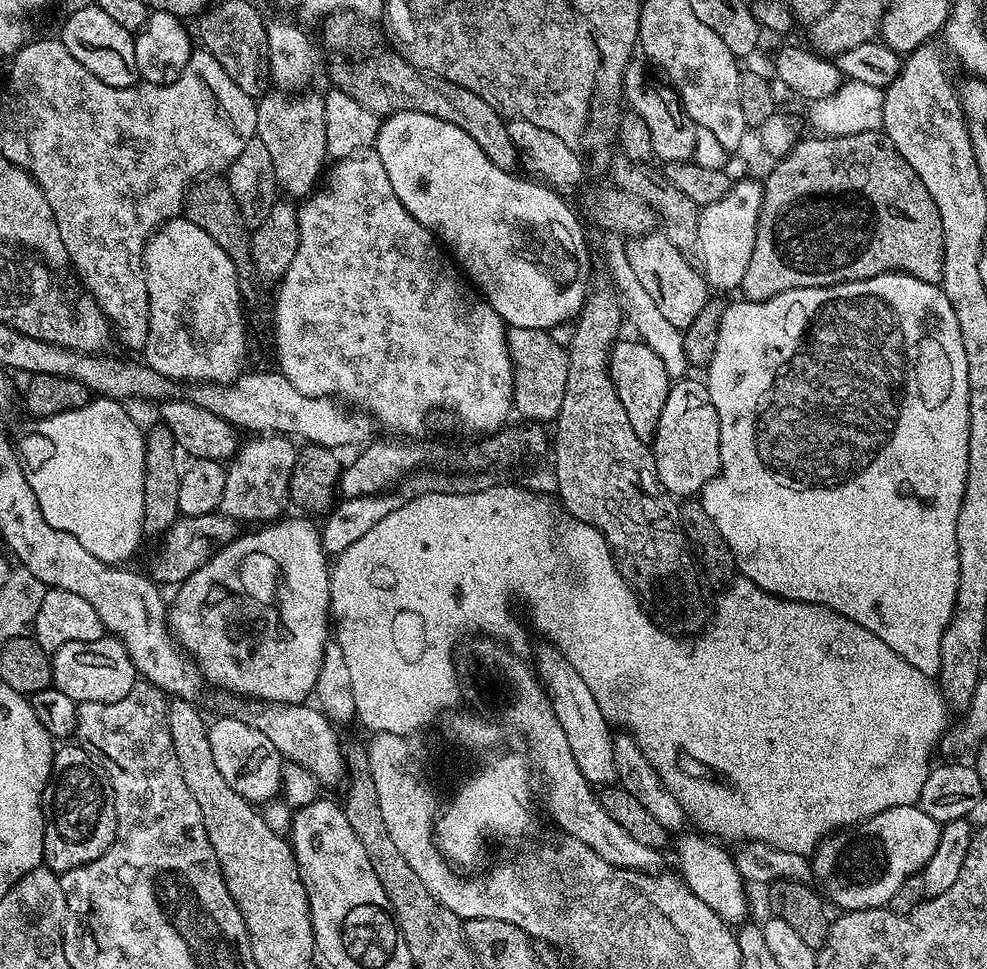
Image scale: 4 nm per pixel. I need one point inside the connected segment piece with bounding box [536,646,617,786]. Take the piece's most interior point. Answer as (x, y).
(577, 710)

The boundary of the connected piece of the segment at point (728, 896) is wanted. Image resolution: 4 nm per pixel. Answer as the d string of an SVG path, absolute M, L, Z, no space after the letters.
M681 835L679 837L679 839L681 838L680 845L676 848L677 854L680 855L678 872L683 883L688 885L694 895L702 898L702 902L706 902L706 906L710 906L710 910L714 910L716 916L722 917L725 924L729 926L743 925L749 919L747 892L749 889L746 887L745 880L740 876L733 855L719 848L719 846L722 847L719 843L713 842L703 835L695 835Z

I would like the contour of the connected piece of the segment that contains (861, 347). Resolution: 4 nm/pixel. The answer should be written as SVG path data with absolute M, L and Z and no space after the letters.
M887 272L878 274L874 278L842 282L834 286L821 288L795 288L786 290L769 300L737 299L737 304L729 303L722 314L722 322L718 326L718 346L714 350L714 358L706 369L706 383L708 393L714 402L714 410L718 410L720 423L720 473L705 486L698 499L700 505L710 514L710 522L718 526L718 534L731 550L736 563L736 572L743 579L754 582L762 590L772 596L780 596L783 600L797 600L807 604L821 604L832 608L838 614L858 622L870 634L882 638L894 654L898 654L910 666L922 670L922 674L936 678L940 675L942 662L942 636L954 614L954 604L958 594L958 510L962 510L962 498L966 490L966 476L968 474L968 459L970 458L970 398L968 397L968 367L966 366L966 350L962 346L962 334L958 326L958 318L954 318L954 306L950 306L950 298L946 298L944 289L939 284L922 282L905 272Z

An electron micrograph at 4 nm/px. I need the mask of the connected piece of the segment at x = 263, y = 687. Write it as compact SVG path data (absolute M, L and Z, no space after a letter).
M281 519L279 522L269 523L267 526L248 530L248 533L237 535L225 548L218 550L206 566L194 570L190 578L175 589L176 597L170 600L170 627L172 635L181 648L195 660L204 674L204 679L209 685L226 692L235 692L237 696L251 698L256 702L270 704L301 704L309 699L316 691L318 670L322 666L324 647L330 643L330 613L332 599L330 598L330 560L324 551L324 544L320 540L320 528L312 525L308 520Z

